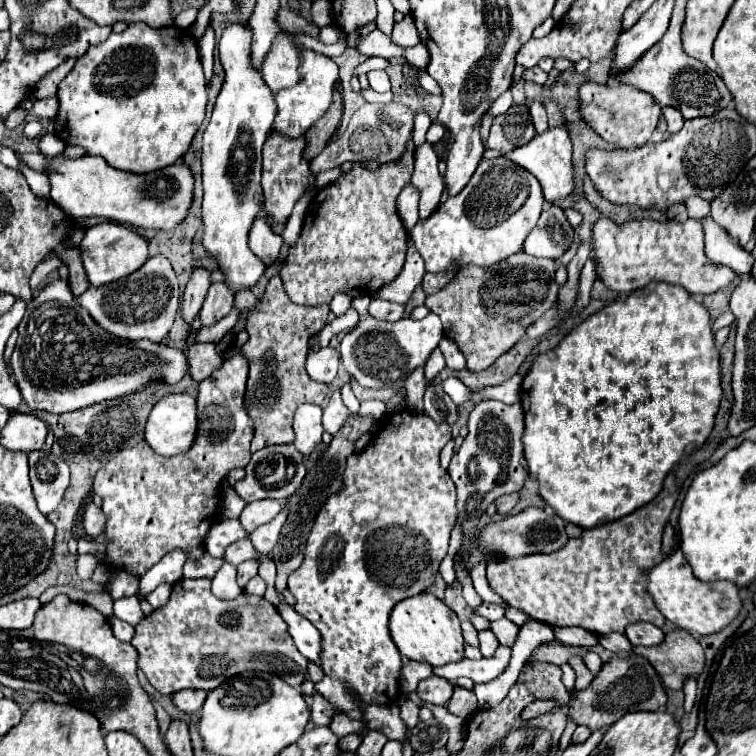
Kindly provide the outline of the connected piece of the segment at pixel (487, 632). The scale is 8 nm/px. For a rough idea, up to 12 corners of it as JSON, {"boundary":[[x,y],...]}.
{"boundary":[[491,628],[479,632],[479,646],[485,658],[497,650],[499,642]]}

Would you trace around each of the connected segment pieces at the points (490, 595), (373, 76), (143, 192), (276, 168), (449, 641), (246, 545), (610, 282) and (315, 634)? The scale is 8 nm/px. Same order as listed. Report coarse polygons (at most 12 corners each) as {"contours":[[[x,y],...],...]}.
{"contours":[[[487,560],[471,570],[471,580],[483,602],[507,608],[509,604],[487,582]],[[385,70],[367,72],[369,86],[375,92],[391,90]],[[53,156],[51,200],[73,218],[175,230],[191,168],[151,174]],[[305,138],[263,146],[263,210],[285,222],[315,186]],[[435,594],[389,618],[399,652],[443,666],[463,658],[457,614]],[[237,540],[225,550],[225,560],[233,566],[255,560],[257,550],[251,540]],[[697,220],[593,226],[597,278],[713,294],[737,274],[705,262]],[[287,604],[277,610],[297,650],[319,666],[321,634]]]}

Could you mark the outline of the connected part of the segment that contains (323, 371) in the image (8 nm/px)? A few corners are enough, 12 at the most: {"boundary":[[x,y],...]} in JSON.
{"boundary":[[331,346],[309,352],[307,374],[329,384],[337,376],[339,352]]}

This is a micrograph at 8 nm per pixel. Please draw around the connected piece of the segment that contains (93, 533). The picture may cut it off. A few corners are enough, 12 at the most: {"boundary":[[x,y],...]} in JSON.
{"boundary":[[93,502],[85,506],[83,526],[97,538],[105,528],[105,514]]}

